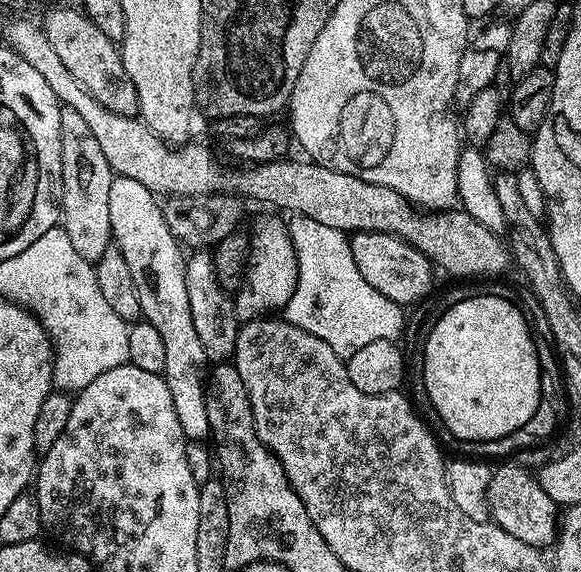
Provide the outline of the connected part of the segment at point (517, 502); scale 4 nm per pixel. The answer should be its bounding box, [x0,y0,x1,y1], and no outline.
[486,461,556,547]

